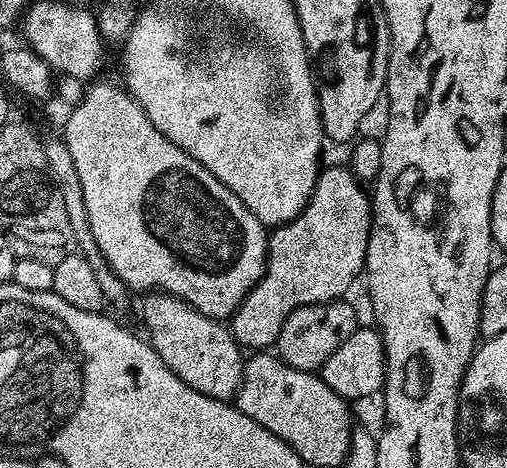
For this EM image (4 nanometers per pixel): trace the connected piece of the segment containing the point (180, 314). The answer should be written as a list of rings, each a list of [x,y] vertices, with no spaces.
[[[152,291],[145,297],[148,297],[144,301],[146,337],[158,351],[162,363],[166,363],[182,383],[194,387],[194,391],[231,402],[244,380],[246,357],[229,326],[217,318],[202,315],[202,311],[169,293]]]

